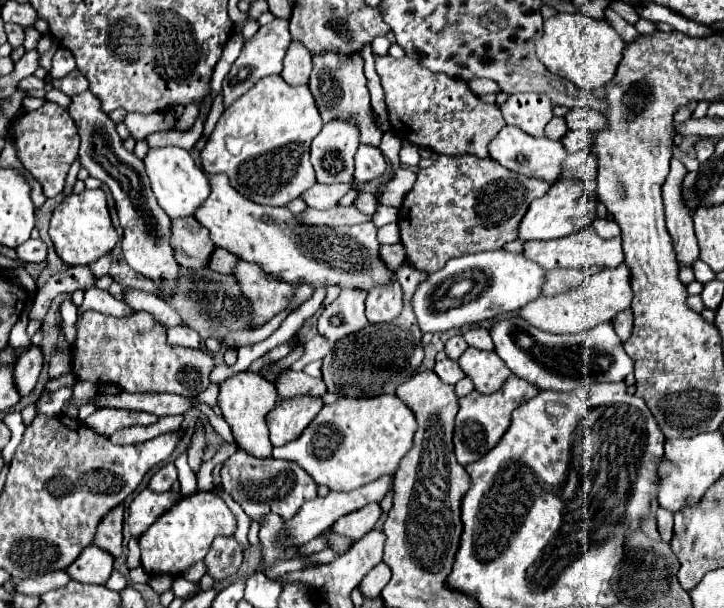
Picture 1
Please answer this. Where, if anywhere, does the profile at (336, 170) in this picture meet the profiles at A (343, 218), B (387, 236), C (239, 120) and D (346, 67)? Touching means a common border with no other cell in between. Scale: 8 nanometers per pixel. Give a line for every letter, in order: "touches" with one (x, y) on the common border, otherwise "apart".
A: apart
B: apart
C: touches (309, 153)
D: touches (353, 118)

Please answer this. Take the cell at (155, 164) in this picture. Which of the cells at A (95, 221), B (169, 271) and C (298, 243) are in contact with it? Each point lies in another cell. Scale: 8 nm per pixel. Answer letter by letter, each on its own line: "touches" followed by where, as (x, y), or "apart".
A: apart
B: touches (153, 193)
C: touches (208, 194)

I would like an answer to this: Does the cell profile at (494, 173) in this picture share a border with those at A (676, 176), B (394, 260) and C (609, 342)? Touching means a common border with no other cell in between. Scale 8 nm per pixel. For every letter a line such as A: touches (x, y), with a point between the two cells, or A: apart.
A: apart
B: touches (404, 249)
C: apart

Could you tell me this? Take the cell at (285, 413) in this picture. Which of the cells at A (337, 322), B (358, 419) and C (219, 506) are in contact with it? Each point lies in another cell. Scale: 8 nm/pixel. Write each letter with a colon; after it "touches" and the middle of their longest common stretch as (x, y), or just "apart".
A: apart
B: touches (302, 430)
C: apart

